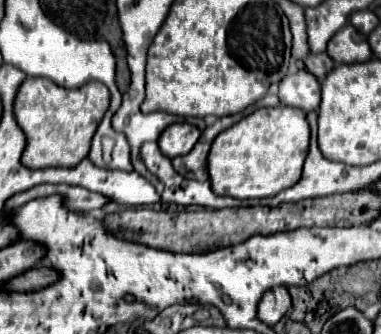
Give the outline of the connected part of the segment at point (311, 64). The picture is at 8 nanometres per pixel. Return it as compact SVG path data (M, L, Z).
M322 52L322 54L310 54L310 56L306 56L306 58L304 58L304 66L306 66L306 70L308 70L310 74L314 74L318 80L324 80L326 74L332 70L334 62L330 60L328 54Z

